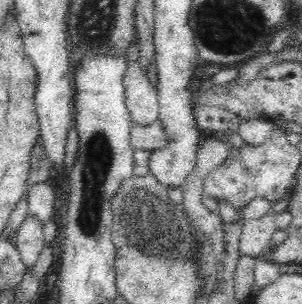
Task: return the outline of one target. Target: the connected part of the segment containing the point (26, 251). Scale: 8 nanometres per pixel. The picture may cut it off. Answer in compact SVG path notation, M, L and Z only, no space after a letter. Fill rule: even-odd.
M27 216L16 231L16 248L19 250L22 263L28 268L35 268L45 244L42 235L42 224L37 218Z

